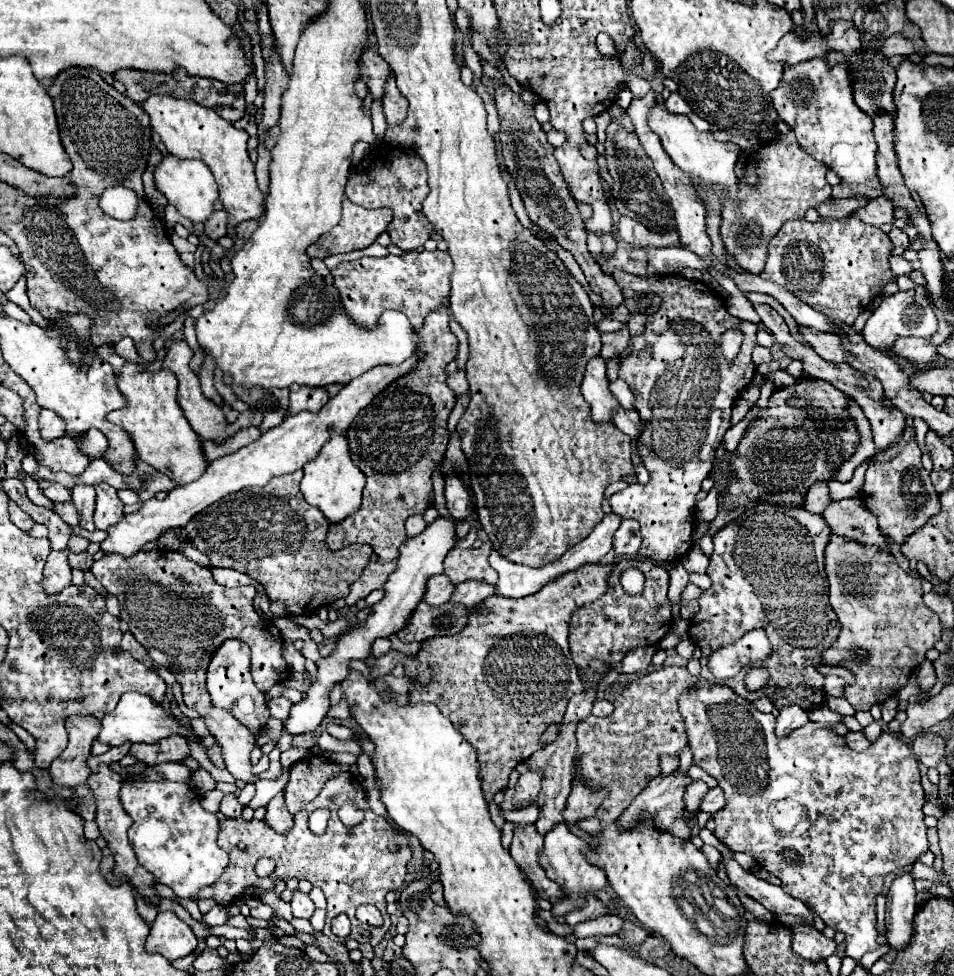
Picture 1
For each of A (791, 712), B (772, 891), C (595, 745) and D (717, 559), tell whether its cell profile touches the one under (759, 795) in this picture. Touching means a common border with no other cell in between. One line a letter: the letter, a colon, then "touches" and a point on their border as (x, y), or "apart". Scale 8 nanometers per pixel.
A: touches (791, 731)
B: touches (791, 895)
C: touches (681, 713)
D: touches (737, 693)

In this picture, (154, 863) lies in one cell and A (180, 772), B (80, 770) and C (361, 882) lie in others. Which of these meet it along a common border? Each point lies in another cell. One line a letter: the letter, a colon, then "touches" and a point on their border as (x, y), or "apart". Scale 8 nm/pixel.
A: touches (177, 781)
B: apart
C: touches (223, 869)

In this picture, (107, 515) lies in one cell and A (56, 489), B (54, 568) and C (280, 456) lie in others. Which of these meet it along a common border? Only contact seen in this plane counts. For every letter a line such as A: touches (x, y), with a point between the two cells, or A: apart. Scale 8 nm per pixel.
A: apart
B: apart
C: touches (115, 523)

